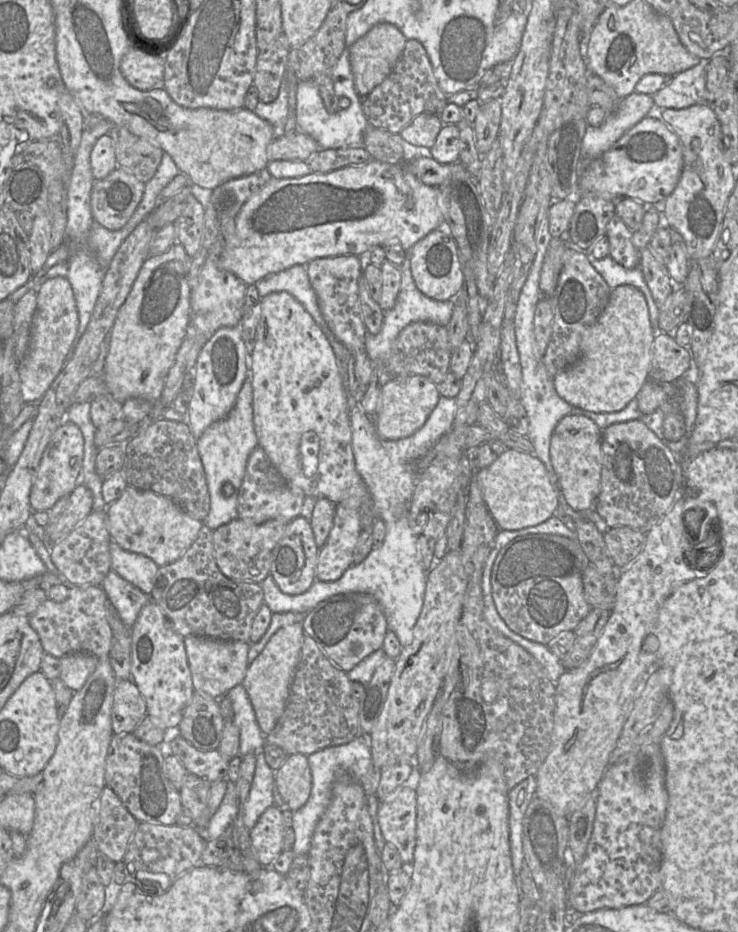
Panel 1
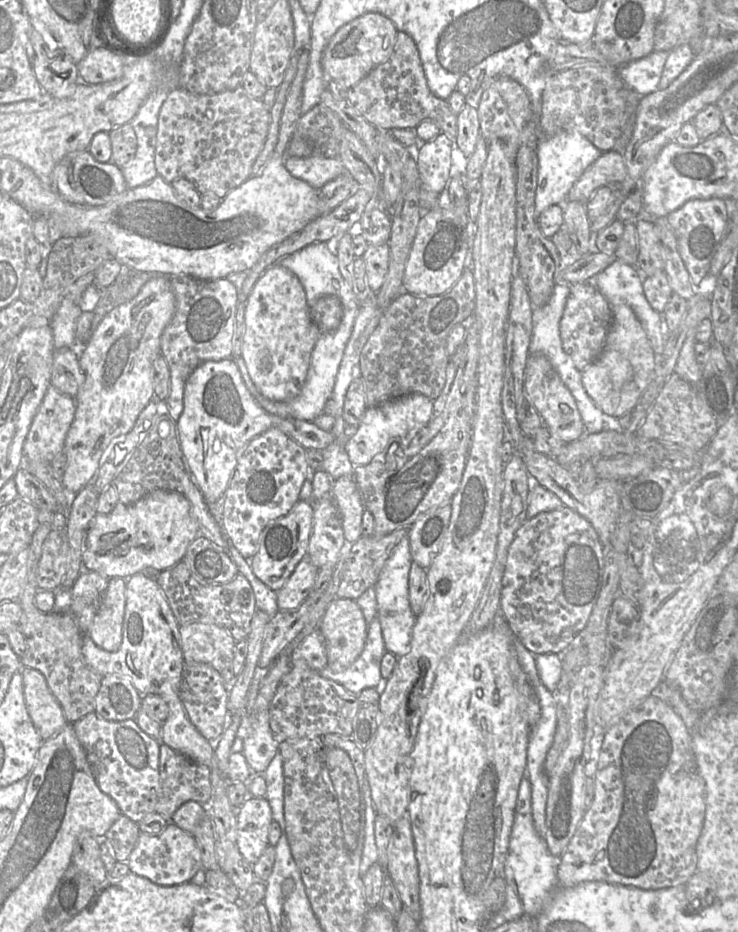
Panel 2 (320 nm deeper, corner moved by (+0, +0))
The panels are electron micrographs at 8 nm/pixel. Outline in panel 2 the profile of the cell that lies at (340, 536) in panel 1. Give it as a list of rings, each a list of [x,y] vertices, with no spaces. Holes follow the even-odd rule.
[[[307,555],[301,559],[284,586],[277,591],[277,606],[280,611],[294,609],[308,597],[318,570]]]

